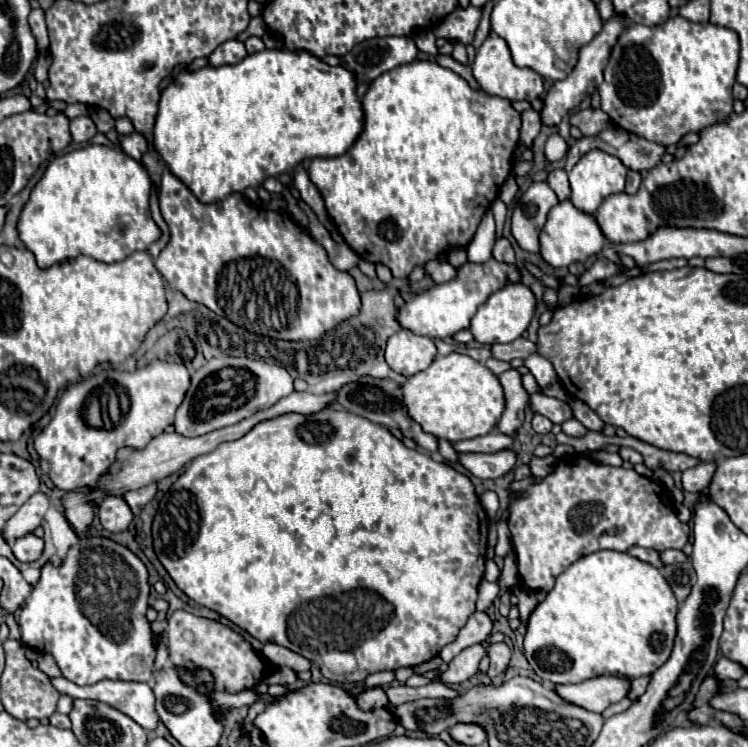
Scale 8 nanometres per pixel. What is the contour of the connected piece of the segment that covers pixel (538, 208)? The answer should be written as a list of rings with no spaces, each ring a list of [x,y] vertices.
[[[532,183],[530,189],[520,197],[512,213],[512,235],[518,245],[530,253],[540,251],[538,235],[546,223],[548,211],[558,203],[556,193],[548,183]]]

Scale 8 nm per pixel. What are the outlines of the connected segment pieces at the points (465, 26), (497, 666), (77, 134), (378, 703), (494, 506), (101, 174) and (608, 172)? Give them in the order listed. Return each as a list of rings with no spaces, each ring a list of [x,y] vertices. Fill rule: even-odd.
[[[458,5],[458,11],[452,11],[436,29],[434,35],[436,37],[444,37],[444,39],[458,39],[460,43],[472,43],[474,39],[474,31],[480,23],[480,15],[482,9],[468,5],[466,9],[462,9]]]
[[[490,643],[486,649],[488,649],[488,657],[490,657],[488,677],[494,679],[494,677],[498,677],[500,673],[506,671],[512,651],[510,651],[510,647],[506,643]]]
[[[84,115],[84,117],[72,119],[72,123],[70,123],[70,133],[72,133],[72,139],[74,139],[76,143],[86,143],[86,141],[90,141],[98,131],[96,131],[94,121]]]
[[[366,689],[364,693],[360,693],[356,697],[356,703],[360,709],[370,711],[376,707],[384,707],[388,703],[388,699],[386,699],[386,693],[382,689]]]
[[[486,491],[480,496],[480,502],[486,514],[491,520],[495,518],[497,510],[499,509],[499,500],[498,496],[493,491]]]
[[[88,145],[70,151],[56,157],[34,187],[18,221],[20,241],[34,253],[42,269],[76,255],[90,255],[92,259],[104,263],[124,261],[134,251],[146,251],[162,235],[150,215],[150,189],[152,179],[144,165],[118,149],[106,145]]]
[[[604,151],[586,153],[568,173],[572,187],[570,201],[584,213],[596,213],[608,195],[624,191],[626,171],[624,163],[614,155]]]

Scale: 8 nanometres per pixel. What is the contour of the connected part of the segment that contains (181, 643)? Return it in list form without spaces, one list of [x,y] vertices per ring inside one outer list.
[[[174,611],[164,631],[170,649],[170,663],[176,669],[210,671],[214,679],[214,689],[218,691],[238,693],[244,689],[252,689],[266,677],[266,671],[270,669],[262,655],[258,655],[258,651],[240,633],[222,625],[220,621],[198,617],[188,611]]]

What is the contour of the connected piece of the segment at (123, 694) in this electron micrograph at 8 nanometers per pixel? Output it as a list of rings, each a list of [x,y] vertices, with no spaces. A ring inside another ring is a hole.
[[[54,677],[52,685],[62,695],[104,701],[110,707],[132,717],[140,727],[148,731],[154,731],[158,727],[158,713],[154,709],[154,693],[148,683],[106,679],[94,685],[78,687],[76,683],[70,683],[64,677]]]

